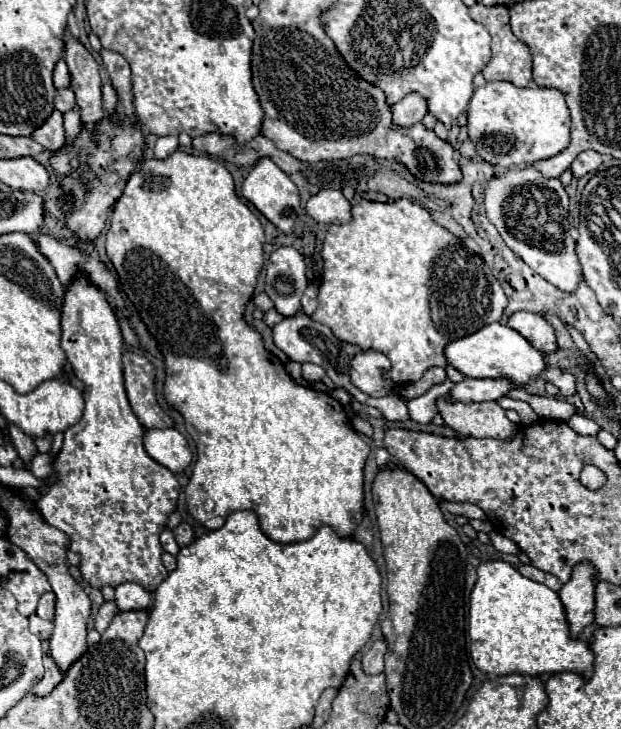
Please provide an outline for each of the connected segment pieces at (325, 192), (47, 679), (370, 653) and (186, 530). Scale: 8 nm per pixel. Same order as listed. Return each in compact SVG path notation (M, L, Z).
M323 188L309 198L307 214L323 224L345 224L351 220L351 204L339 190Z
M43 656L43 664L45 664L45 676L41 678L41 682L31 690L33 694L37 694L37 696L47 696L61 680L63 680L63 672L61 672L61 668L53 662L53 658L51 656Z
M379 638L379 640L375 640L373 642L373 646L365 652L365 656L361 658L361 662L363 662L363 670L367 672L367 674L379 674L379 672L383 672L383 656L385 656L385 652L387 652L387 642L385 642L385 638Z
M181 522L177 528L173 528L173 534L179 546L187 546L193 540L193 528L187 522Z

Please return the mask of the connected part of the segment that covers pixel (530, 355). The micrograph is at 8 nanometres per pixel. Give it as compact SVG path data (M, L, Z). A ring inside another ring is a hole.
M493 322L471 336L449 342L445 346L445 358L467 378L507 378L517 382L517 386L525 386L545 370L543 354L535 350L519 332L501 322Z

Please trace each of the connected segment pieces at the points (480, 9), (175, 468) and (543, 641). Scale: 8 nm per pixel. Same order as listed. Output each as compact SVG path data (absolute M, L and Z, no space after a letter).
M475 4L469 10L471 10L471 18L475 22L481 22L489 30L489 34L493 38L493 42L491 42L493 56L491 56L489 64L485 66L485 70L483 70L485 80L487 82L505 80L505 82L511 82L515 86L527 86L529 80L531 80L531 54L529 54L529 48L513 36L511 28L509 28L509 10L507 10L507 6L491 6L491 8L487 8L483 4Z
M175 428L147 430L143 444L147 454L161 466L169 468L173 474L183 472L191 464L191 450L187 440Z
M487 560L477 568L477 582L471 592L469 636L471 658L485 674L555 674L579 672L591 676L593 654L585 642L571 640L563 604L551 588L521 576L511 564Z

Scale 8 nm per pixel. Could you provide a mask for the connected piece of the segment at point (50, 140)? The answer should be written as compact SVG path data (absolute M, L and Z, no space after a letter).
M53 110L53 114L31 134L31 138L45 146L45 150L59 150L65 144L63 114L59 110Z

